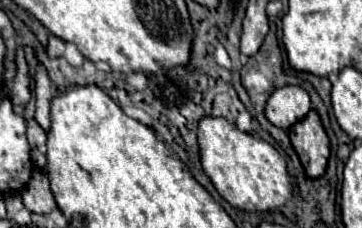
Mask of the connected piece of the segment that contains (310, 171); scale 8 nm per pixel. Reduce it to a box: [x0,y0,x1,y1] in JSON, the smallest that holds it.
[288,109,330,177]

